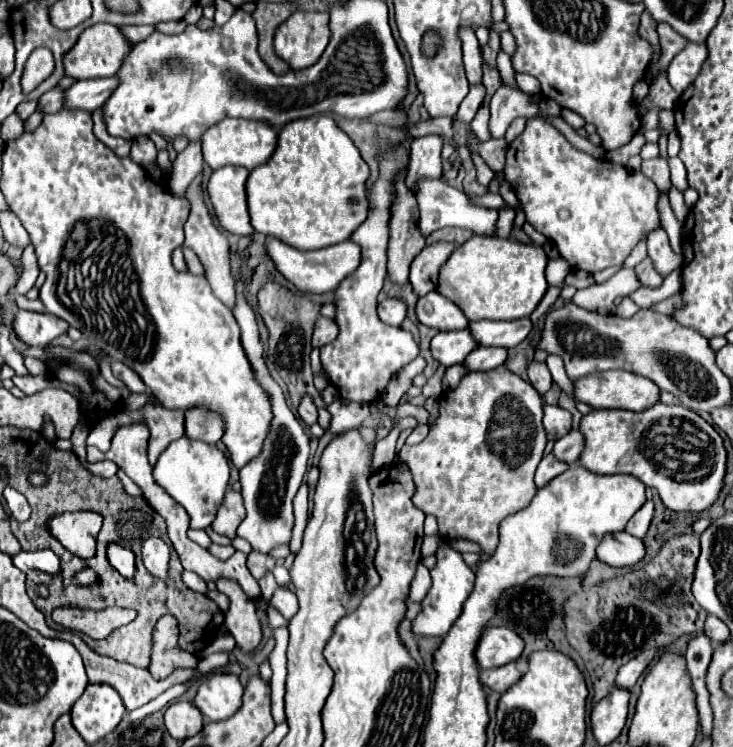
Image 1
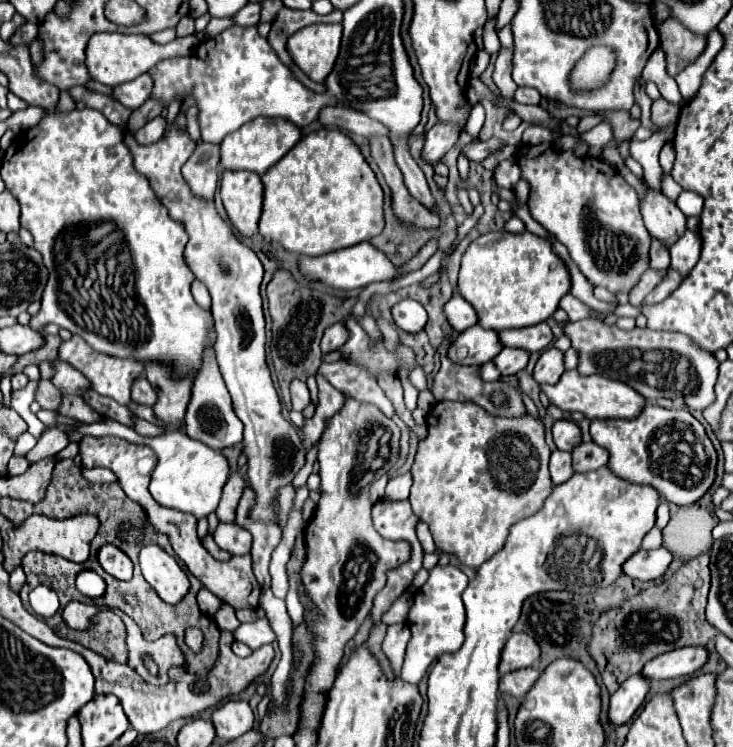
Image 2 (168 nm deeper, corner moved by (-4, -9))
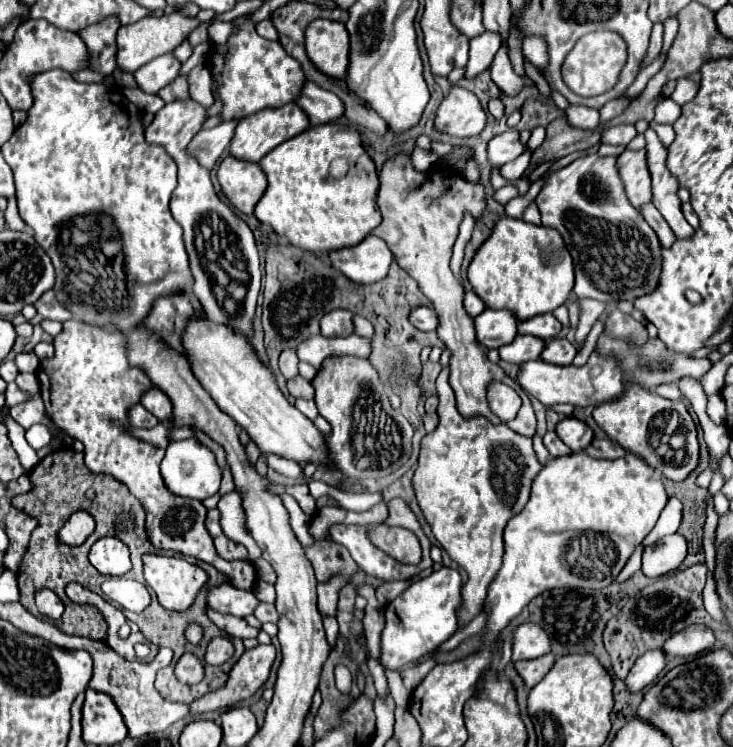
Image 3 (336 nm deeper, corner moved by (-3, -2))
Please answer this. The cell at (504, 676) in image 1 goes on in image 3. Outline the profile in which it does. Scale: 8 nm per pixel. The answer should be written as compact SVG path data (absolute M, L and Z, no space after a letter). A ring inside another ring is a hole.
M547 653L543 657L531 659L531 661L515 661L513 665L515 665L515 671L519 673L519 677L523 679L525 687L531 689L531 687L535 687L539 683L539 679L543 675L547 675L547 671L551 669L553 661L555 661L555 657L551 653Z

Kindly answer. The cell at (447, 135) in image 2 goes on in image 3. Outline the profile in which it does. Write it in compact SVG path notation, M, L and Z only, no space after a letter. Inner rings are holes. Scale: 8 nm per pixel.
M451 87L449 95L439 105L435 129L453 137L471 137L485 127L485 111L477 95L463 87Z

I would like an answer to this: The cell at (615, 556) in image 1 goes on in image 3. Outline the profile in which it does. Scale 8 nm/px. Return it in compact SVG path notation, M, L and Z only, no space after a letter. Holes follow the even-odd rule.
M667 535L661 543L649 545L643 551L643 573L647 577L661 577L681 565L687 555L687 543L683 535Z

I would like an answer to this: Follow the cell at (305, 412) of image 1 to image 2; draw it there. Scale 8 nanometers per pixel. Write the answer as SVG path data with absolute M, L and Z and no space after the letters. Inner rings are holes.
M302 380L290 382L290 398L292 398L292 408L298 412L302 412L304 406L310 402L310 392Z

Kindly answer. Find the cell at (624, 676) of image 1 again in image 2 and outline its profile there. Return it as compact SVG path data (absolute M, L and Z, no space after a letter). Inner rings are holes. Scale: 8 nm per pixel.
M684 646L672 652L666 652L662 656L656 656L656 660L650 660L642 674L646 678L680 678L680 676L692 676L696 670L700 670L710 652L704 646Z

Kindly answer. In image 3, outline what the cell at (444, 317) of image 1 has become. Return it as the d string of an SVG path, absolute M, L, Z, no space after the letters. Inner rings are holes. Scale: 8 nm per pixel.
M467 291L465 297L463 297L463 307L465 311L471 315L471 317L477 317L479 313L485 311L485 303L473 293L473 291Z

